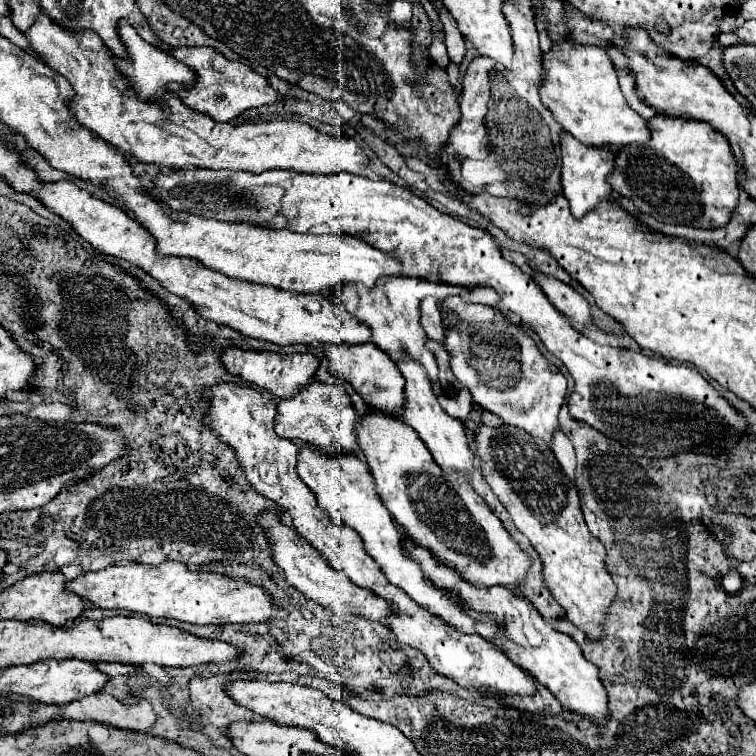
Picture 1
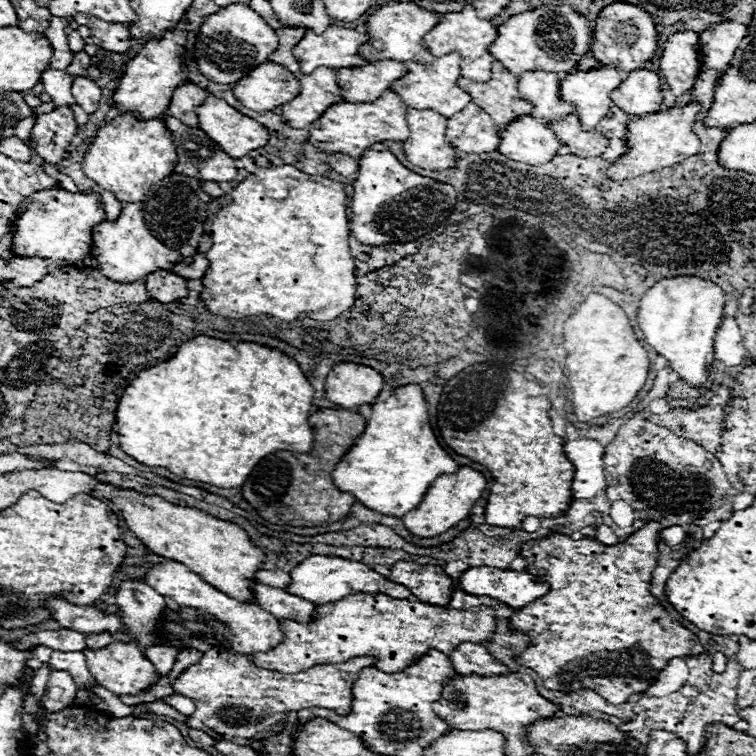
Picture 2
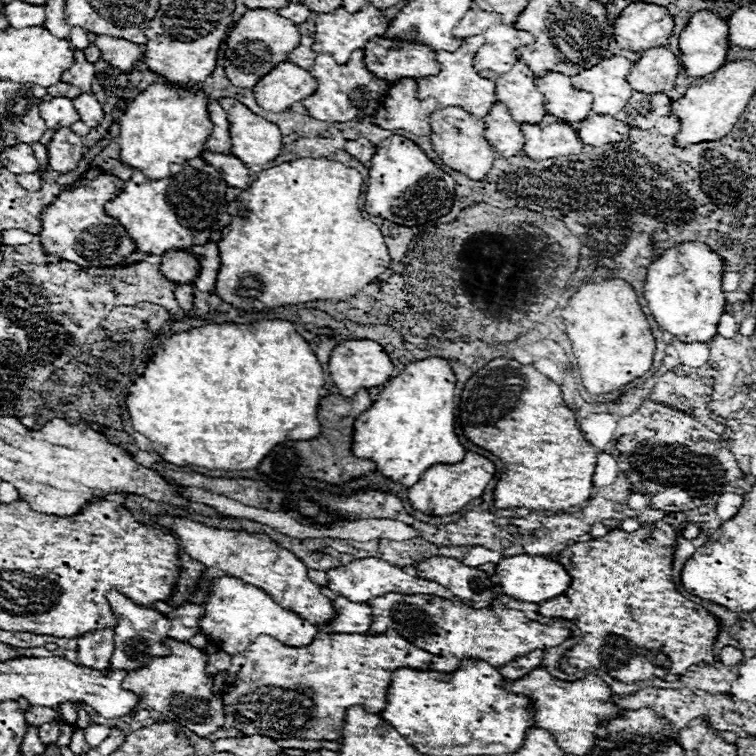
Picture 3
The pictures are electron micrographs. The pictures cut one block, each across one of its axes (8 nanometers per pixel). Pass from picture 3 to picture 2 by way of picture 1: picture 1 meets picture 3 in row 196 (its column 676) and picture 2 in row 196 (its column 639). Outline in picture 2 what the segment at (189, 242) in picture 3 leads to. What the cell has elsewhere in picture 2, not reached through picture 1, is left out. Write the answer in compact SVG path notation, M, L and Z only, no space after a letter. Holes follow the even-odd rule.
M172 172L150 188L144 202L122 204L122 214L116 222L104 220L94 228L90 258L98 262L96 270L118 284L132 284L156 270L172 270L174 264L198 252L208 202L212 202L212 196L200 190L200 180Z

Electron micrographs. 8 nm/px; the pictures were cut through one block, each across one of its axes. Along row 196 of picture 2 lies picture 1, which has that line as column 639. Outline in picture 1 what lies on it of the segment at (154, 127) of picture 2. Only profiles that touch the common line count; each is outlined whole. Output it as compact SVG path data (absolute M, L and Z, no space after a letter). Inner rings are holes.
M572 40L552 44L548 52L542 52L542 70L542 104L552 112L554 120L582 144L608 144L610 148L618 150L632 142L646 144L646 140L650 140L646 120L628 108L618 86L616 68L600 46L576 44Z

